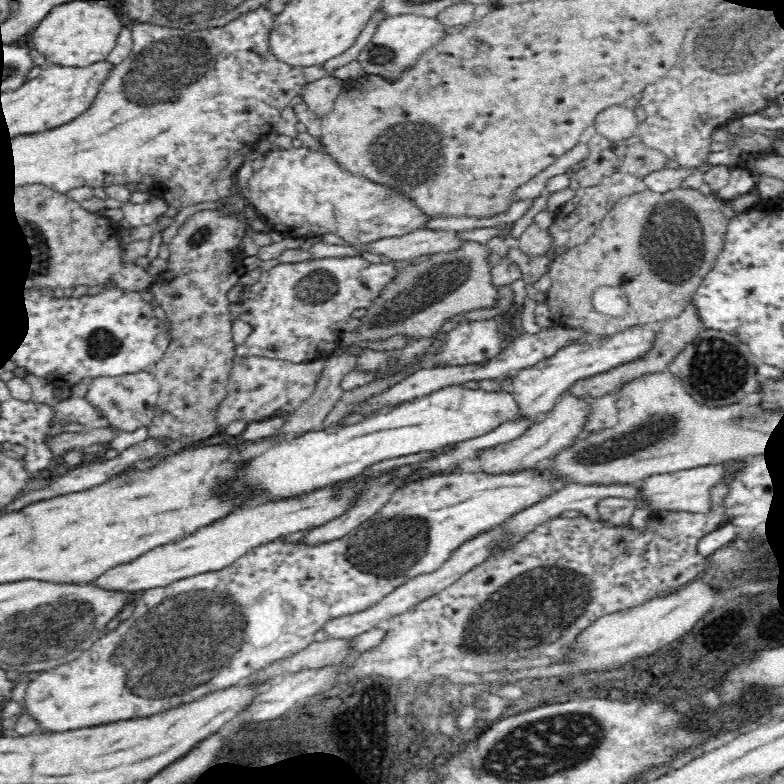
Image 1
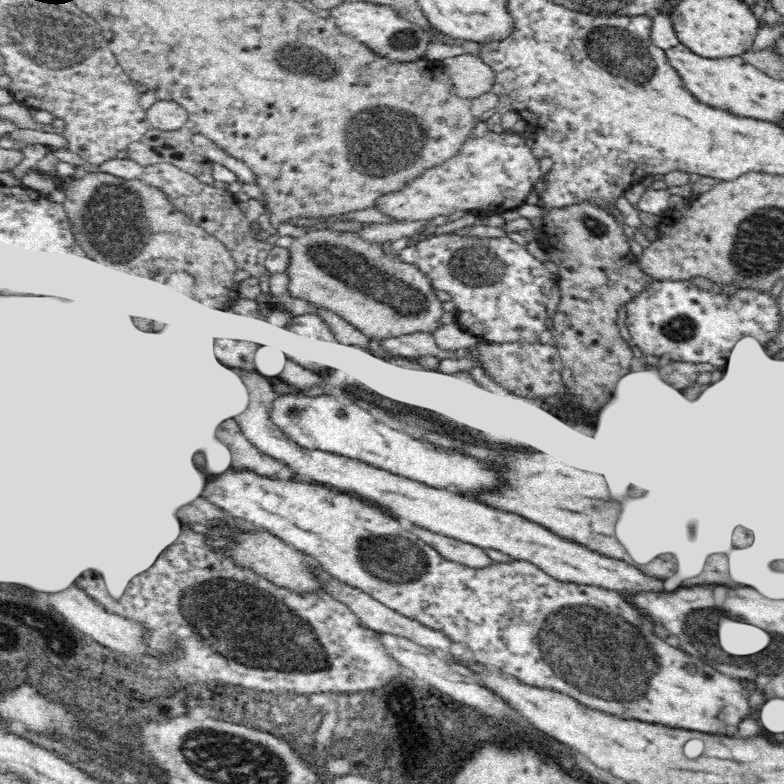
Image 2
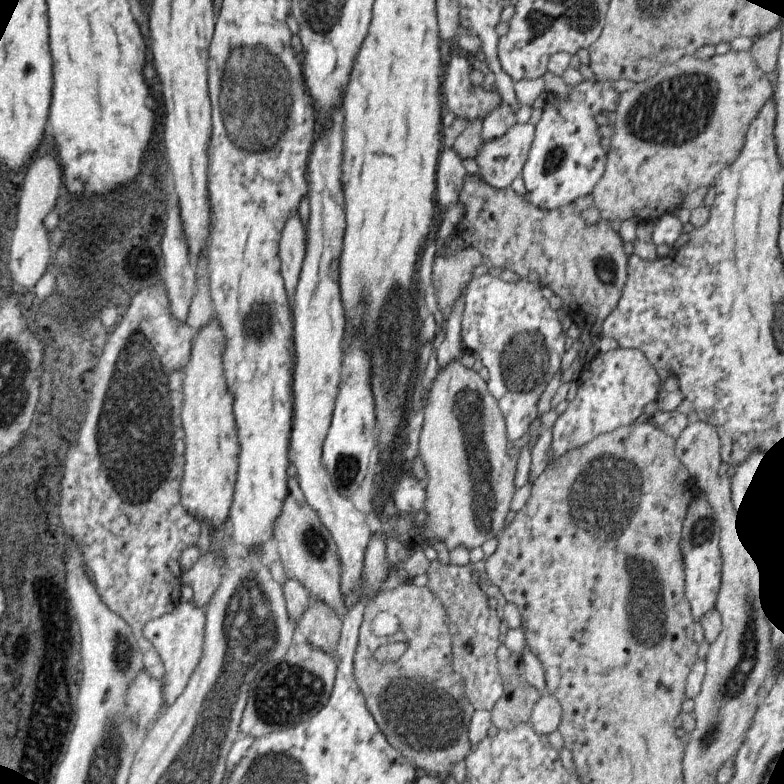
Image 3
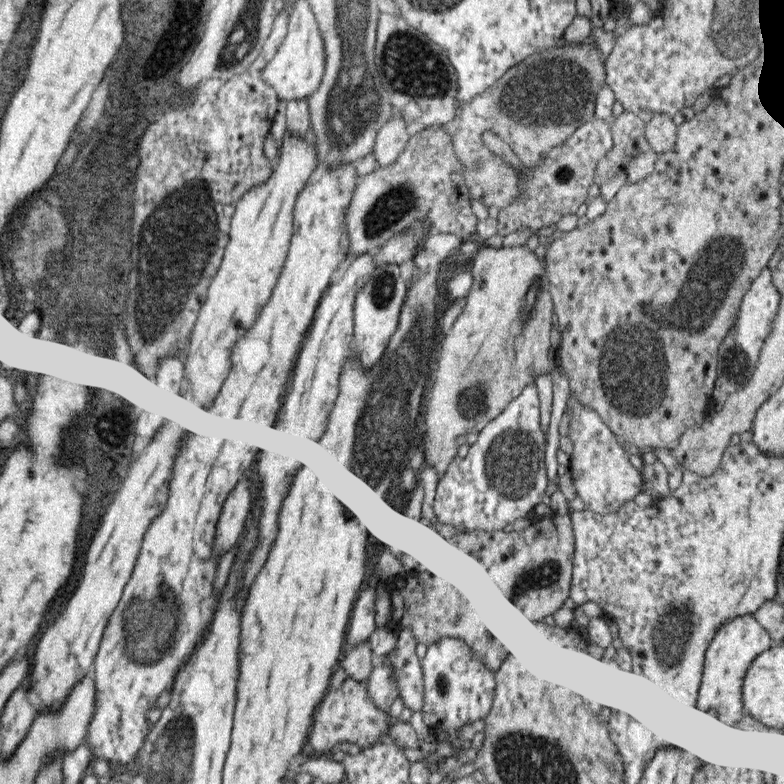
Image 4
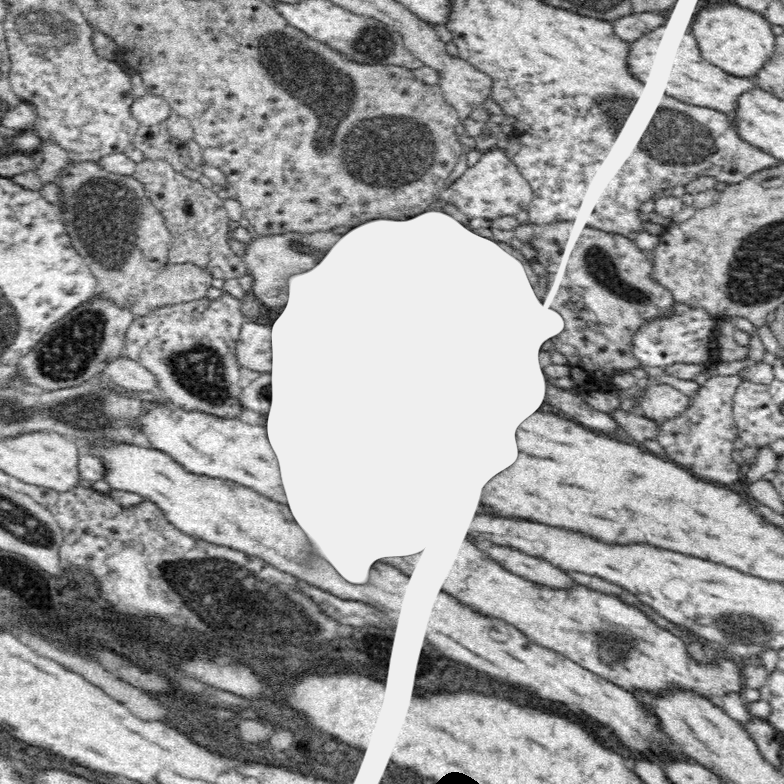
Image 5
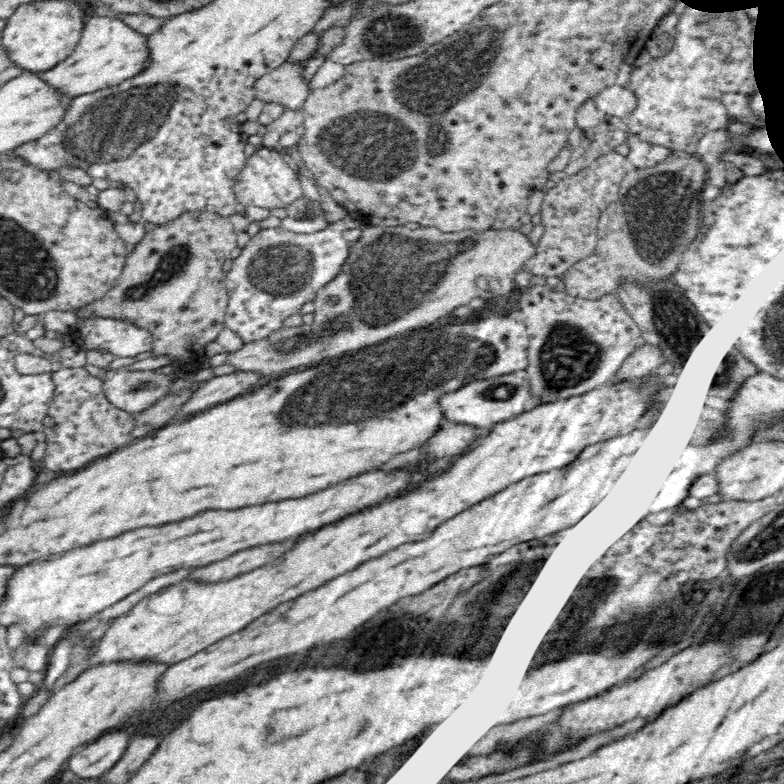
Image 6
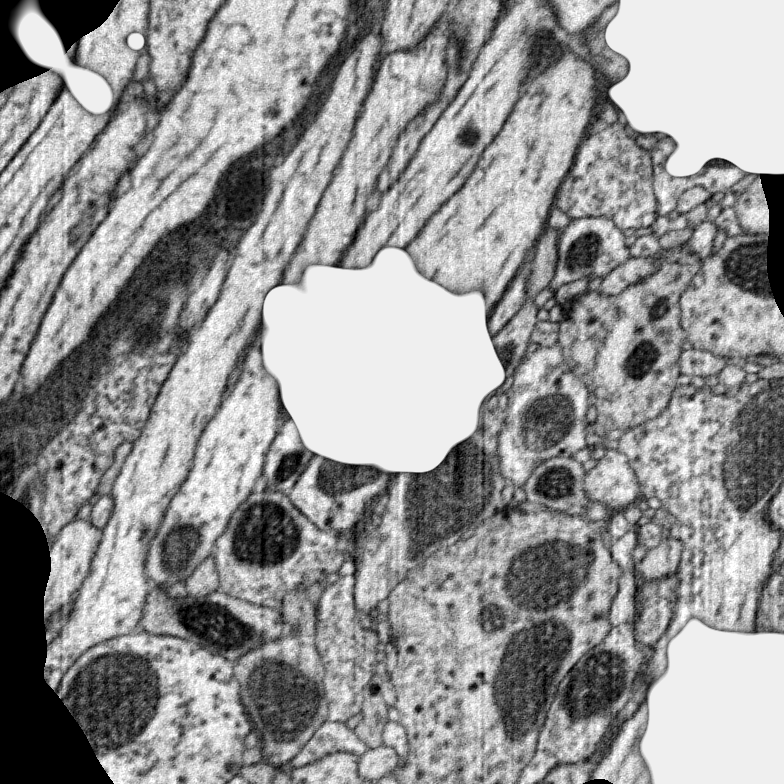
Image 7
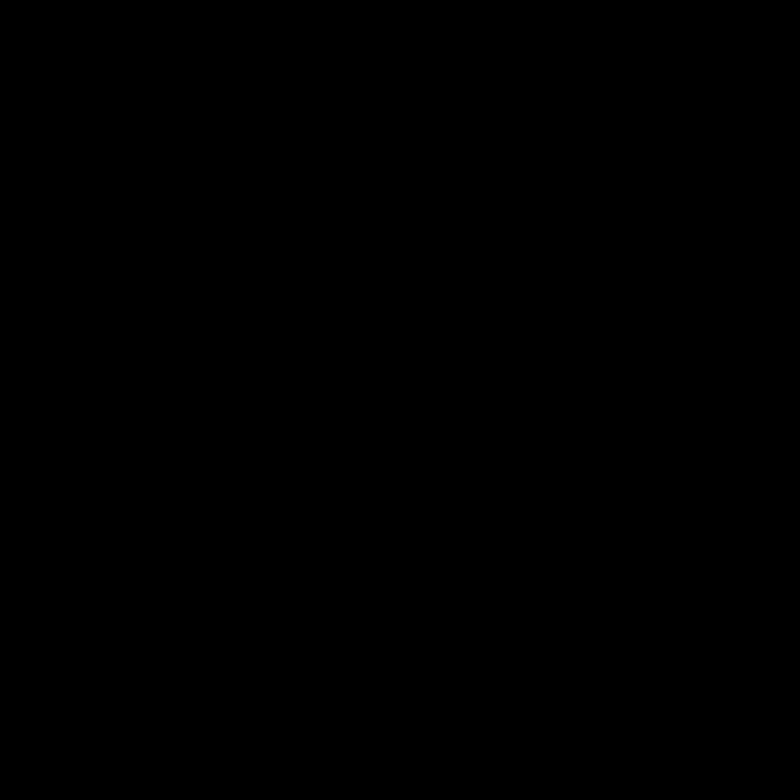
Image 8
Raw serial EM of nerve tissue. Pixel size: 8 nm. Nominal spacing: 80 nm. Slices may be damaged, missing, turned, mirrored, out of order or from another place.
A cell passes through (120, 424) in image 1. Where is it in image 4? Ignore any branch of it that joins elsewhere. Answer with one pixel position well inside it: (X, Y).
(406, 672)

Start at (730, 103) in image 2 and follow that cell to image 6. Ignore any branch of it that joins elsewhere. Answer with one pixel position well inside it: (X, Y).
(110, 53)

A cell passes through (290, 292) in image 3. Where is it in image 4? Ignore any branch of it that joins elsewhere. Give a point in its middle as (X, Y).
(233, 513)

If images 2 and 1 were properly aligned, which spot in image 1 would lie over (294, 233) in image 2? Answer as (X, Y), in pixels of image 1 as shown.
(491, 240)

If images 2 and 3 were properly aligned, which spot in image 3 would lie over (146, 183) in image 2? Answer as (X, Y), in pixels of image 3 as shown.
(470, 701)

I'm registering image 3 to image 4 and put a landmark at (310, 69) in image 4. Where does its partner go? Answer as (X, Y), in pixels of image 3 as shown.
(196, 652)

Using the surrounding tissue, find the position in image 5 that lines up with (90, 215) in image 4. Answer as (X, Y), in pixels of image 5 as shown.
(200, 687)

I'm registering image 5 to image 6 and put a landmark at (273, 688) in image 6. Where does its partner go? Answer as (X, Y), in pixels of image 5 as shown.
(514, 703)

